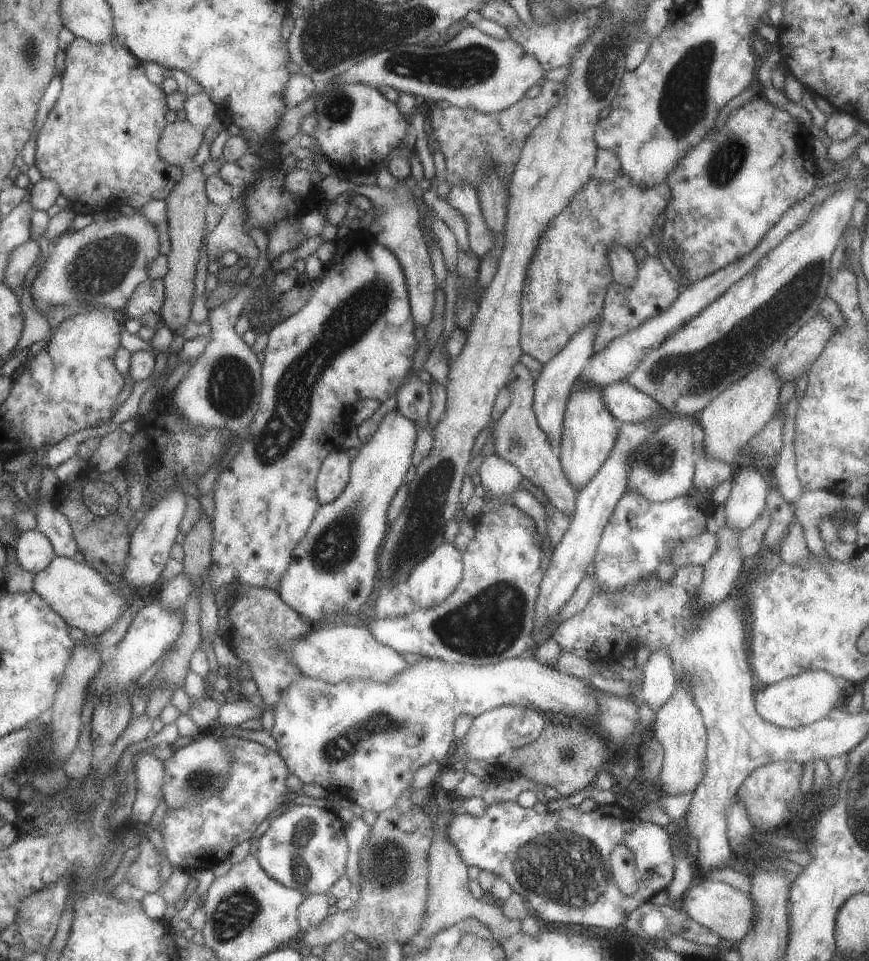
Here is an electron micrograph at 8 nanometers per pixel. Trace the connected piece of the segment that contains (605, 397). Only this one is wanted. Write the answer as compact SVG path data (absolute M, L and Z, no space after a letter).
M621 381L602 388L602 402L621 423L644 423L662 412L648 394Z

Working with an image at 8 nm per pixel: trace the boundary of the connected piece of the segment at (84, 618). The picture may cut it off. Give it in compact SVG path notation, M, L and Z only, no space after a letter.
M53 557L47 566L36 572L33 575L32 591L41 600L45 601L45 604L55 613L58 617L63 619L63 622L69 627L76 627L82 630L83 633L89 633L90 635L97 635L105 630L112 620L120 611L120 606L123 603L129 603L128 592L119 590L116 586L112 586L98 573L94 568L87 566L87 564L81 562L74 562L72 557Z

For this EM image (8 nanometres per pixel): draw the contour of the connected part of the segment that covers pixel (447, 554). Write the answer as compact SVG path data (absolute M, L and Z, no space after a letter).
M443 540L410 570L402 587L417 608L428 609L443 602L461 577L461 553Z

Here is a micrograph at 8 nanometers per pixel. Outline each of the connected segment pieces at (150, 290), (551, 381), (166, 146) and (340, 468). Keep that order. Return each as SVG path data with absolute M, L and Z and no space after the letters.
M143 279L122 306L127 318L137 319L145 313L158 313L164 299L161 279Z
M595 318L589 321L582 329L579 329L559 352L550 358L543 366L540 375L534 380L532 411L535 415L539 428L546 436L548 443L557 447L560 445L560 436L562 433L562 414L564 413L564 404L567 400L572 383L576 380L578 374L582 371L585 360L591 357L591 341L594 337L594 328L597 326Z
M176 119L167 123L157 141L157 154L167 164L182 165L193 158L202 141L203 128Z
M343 448L331 451L321 461L314 478L315 498L320 505L327 504L339 496L346 485L351 461L345 451Z

